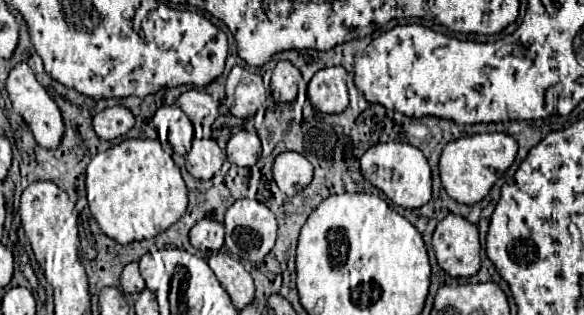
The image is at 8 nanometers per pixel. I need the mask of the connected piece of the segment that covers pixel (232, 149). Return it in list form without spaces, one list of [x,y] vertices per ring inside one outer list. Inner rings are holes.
[[[240,130],[228,140],[226,152],[228,152],[228,160],[236,166],[254,166],[262,152],[260,138],[252,132]]]

